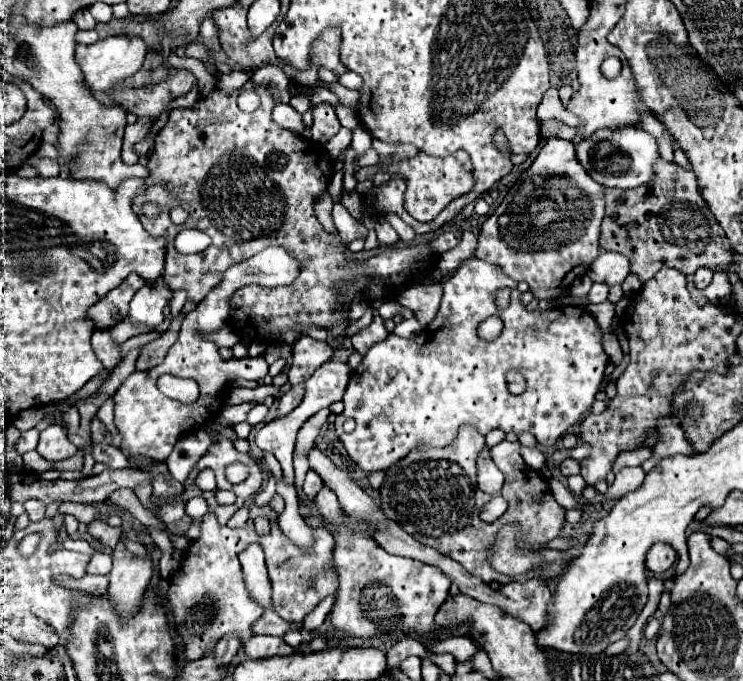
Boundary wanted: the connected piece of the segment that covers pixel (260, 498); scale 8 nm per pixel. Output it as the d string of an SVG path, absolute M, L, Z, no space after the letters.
M270 475L266 485L262 488L256 497L255 502L259 506L267 505L271 499L273 498L274 494L276 493L276 480L273 475Z

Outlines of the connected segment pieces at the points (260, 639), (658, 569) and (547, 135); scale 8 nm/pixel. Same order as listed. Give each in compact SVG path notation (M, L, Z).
M253 635L245 645L243 645L247 657L251 659L265 659L265 657L275 657L275 655L291 655L295 653L293 647L289 647L281 637L271 637L271 635Z
M655 543L647 551L645 565L647 565L649 571L653 571L655 575L659 575L659 573L665 573L675 563L675 557L677 557L677 553L675 553L675 549L671 545L667 545L667 543Z
M545 119L541 121L541 137L543 139L551 139L551 137L557 137L557 127L561 127L563 123L559 119Z

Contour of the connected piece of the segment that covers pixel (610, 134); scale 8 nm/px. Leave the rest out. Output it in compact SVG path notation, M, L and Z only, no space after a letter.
M627 127L623 131L595 131L589 139L583 139L579 147L579 163L585 171L603 187L617 187L617 189L633 189L641 183L647 185L653 179L653 163L659 159L659 145L657 139L637 127Z

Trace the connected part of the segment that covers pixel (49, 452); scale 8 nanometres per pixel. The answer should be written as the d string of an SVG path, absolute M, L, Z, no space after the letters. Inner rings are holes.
M51 423L47 429L41 431L37 453L43 455L47 461L61 461L73 457L77 453L77 447L67 439L67 433L59 423Z

